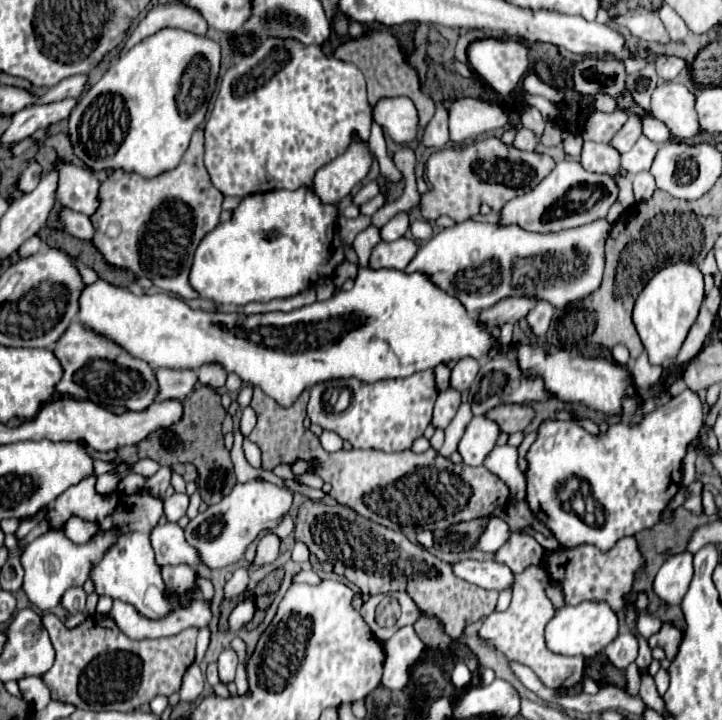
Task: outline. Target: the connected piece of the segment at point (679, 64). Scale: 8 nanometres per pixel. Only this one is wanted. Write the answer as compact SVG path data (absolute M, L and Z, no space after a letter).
M658 53L656 55L656 73L662 81L674 81L682 71L686 71L686 61L678 55L670 55L670 53Z

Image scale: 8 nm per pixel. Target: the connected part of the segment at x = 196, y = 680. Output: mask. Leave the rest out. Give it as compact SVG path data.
M194 663L194 665L190 665L190 669L184 675L182 689L180 689L180 699L188 701L188 703L196 701L202 695L202 687L204 687L204 675L202 675L198 663Z

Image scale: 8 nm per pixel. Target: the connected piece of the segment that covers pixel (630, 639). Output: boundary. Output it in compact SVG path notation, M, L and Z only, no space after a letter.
M622 631L606 647L606 657L618 669L626 669L630 663L634 663L636 655L638 655L638 639L636 635L632 635L632 631Z

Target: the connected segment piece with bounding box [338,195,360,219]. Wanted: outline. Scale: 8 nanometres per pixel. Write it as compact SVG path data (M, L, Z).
M348 195L344 201L340 201L338 209L340 209L340 213L342 213L344 217L348 217L348 219L356 219L356 217L360 215L358 207L356 207L356 205L352 205L352 197L350 197L350 195Z

